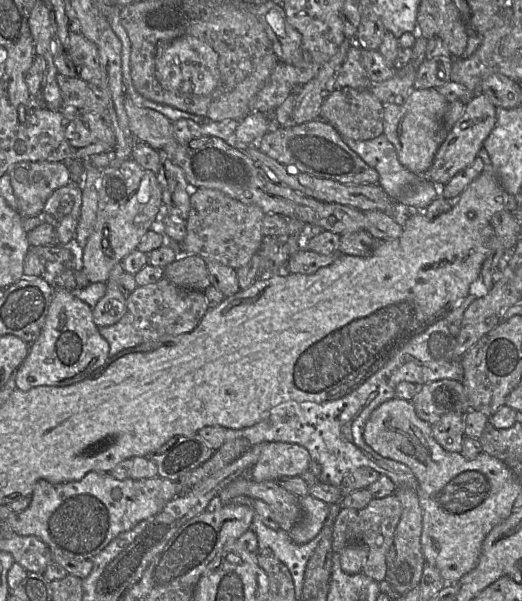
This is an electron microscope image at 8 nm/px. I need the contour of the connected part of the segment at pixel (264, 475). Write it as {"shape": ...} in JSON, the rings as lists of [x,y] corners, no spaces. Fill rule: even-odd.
{"shape":[[[265,442],[248,476],[257,482],[300,476],[310,465],[308,450],[295,443]]]}

